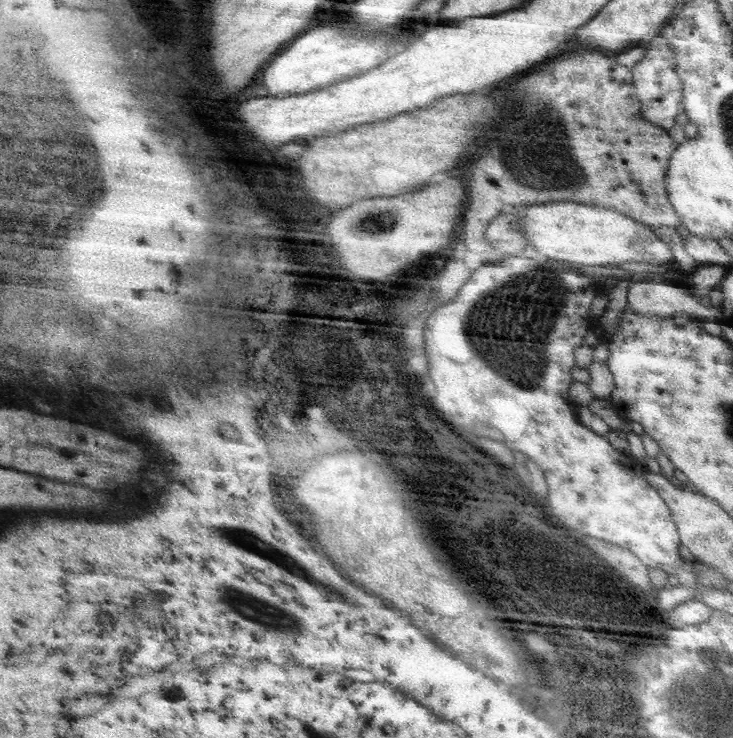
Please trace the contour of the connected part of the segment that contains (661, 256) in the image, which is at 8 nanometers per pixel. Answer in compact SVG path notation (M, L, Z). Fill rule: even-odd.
M558 201L546 204L529 205L519 220L521 228L526 228L532 244L539 252L548 254L554 261L574 262L580 268L592 266L616 266L624 262L646 262L646 264L662 265L673 261L672 251L648 225L622 214L619 210L601 206L592 206L580 201Z

